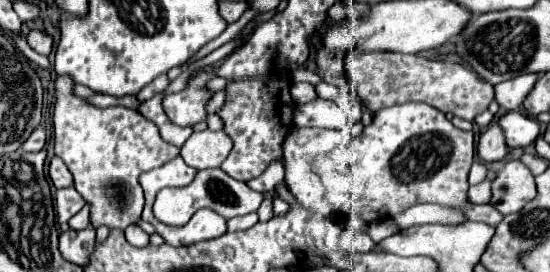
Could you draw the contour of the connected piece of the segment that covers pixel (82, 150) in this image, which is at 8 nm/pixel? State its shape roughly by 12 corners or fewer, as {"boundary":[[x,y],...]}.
{"boundary":[[54,81],[54,153],[90,225],[126,229],[140,173],[178,157],[128,107]]}

